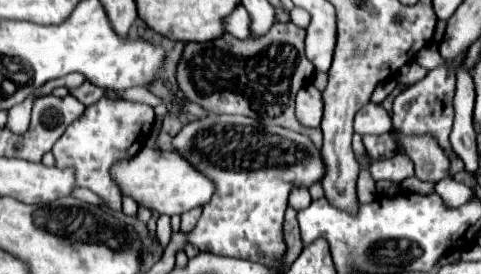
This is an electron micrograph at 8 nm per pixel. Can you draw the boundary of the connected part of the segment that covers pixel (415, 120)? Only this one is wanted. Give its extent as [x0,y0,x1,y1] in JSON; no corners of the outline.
[392,58,462,152]

